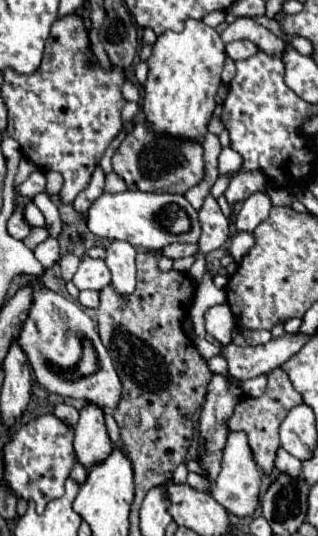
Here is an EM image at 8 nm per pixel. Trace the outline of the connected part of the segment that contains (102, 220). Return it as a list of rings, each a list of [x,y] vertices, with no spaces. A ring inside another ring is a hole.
[[[126,190],[120,194],[106,194],[104,192],[88,210],[88,230],[100,238],[124,240],[124,242],[130,242],[134,248],[146,248],[146,250],[160,250],[160,248],[174,244],[174,242],[196,244],[202,234],[202,228],[198,222],[198,212],[190,206],[190,202],[186,202],[184,196],[180,196],[180,194],[148,194],[148,192],[138,192],[138,190]],[[170,204],[176,204],[186,210],[186,214],[192,222],[188,232],[172,234],[162,226],[160,214]]]

